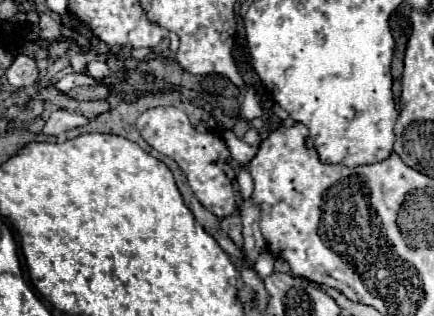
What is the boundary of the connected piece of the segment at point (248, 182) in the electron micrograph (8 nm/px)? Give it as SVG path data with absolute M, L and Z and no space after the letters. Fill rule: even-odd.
M240 165L238 167L238 175L236 175L236 181L240 185L240 193L244 199L248 199L252 195L252 177L250 177L250 169L248 165Z

